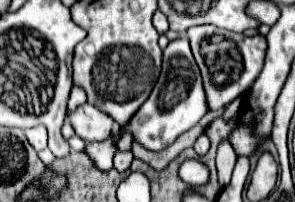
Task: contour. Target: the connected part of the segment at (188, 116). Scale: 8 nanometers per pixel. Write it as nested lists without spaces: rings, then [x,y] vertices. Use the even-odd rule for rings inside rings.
[[[178,37],[178,39],[170,41],[168,47],[164,49],[160,77],[158,77],[158,81],[156,81],[148,101],[144,101],[144,105],[132,115],[132,121],[128,121],[128,125],[124,125],[124,127],[114,127],[110,137],[104,139],[104,141],[86,143],[84,153],[92,159],[92,163],[96,167],[100,167],[102,171],[110,171],[112,169],[114,149],[116,149],[116,137],[118,135],[130,133],[132,141],[142,145],[144,149],[160,151],[160,149],[168,147],[170,143],[174,143],[174,139],[178,135],[182,135],[184,131],[194,127],[206,113],[208,113],[208,105],[206,105],[204,89],[202,89],[200,69],[196,65],[194,57],[192,57],[188,39],[186,37]]]

